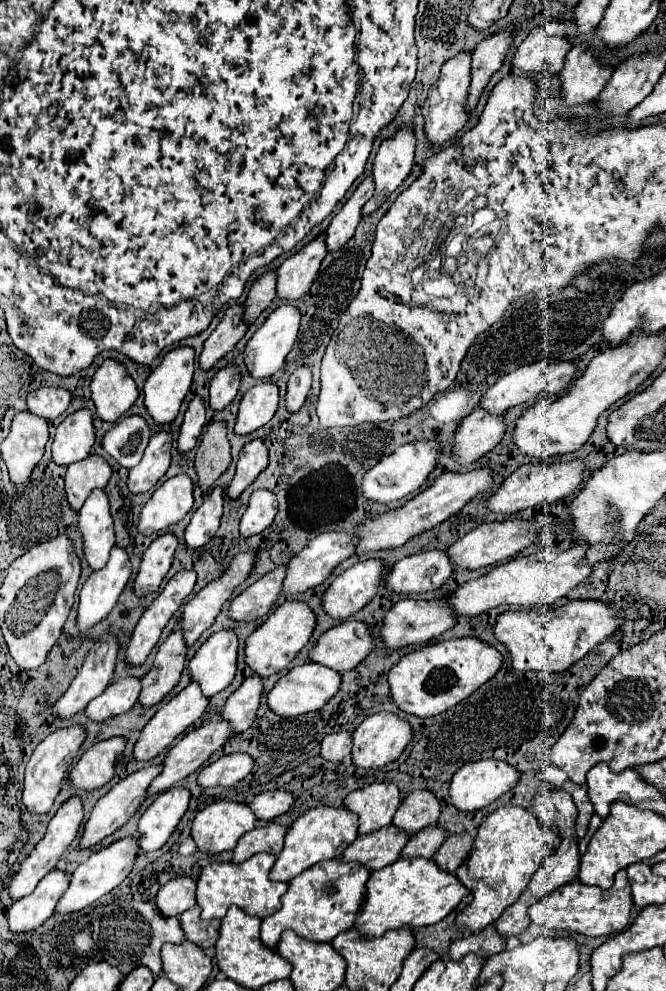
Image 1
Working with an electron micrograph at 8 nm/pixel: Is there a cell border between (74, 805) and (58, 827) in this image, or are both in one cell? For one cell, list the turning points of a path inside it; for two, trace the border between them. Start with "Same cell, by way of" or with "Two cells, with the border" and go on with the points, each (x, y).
Same cell, by way of (69, 817)

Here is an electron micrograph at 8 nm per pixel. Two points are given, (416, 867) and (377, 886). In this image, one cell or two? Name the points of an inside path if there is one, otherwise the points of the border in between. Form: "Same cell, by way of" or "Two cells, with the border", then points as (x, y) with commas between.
Same cell, by way of (402, 879), (387, 889)

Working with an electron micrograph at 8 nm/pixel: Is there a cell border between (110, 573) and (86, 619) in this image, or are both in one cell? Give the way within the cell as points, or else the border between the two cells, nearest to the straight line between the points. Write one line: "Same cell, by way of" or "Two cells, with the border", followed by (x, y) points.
Same cell, by way of (103, 597)

